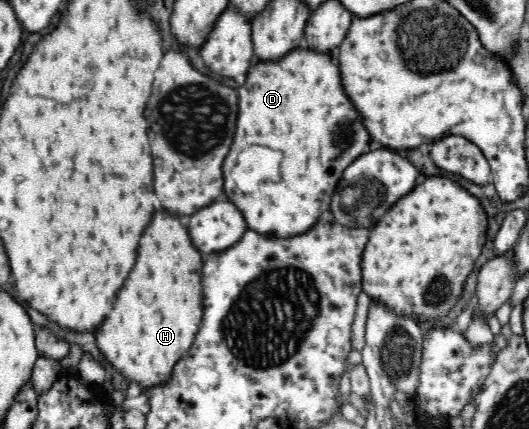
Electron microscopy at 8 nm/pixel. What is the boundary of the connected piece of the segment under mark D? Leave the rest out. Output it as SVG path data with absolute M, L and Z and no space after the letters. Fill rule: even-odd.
M296 49L286 55L284 61L256 65L254 71L250 71L246 85L238 89L238 99L240 109L236 135L222 165L224 191L236 209L244 215L248 229L260 235L276 235L275 241L302 237L320 222L320 215L324 211L330 210L332 191L336 189L332 185L336 179L340 181L342 169L346 169L359 155L370 151L366 129L358 123L358 115L354 115L350 103L346 103L346 95L342 95L338 83L338 67L328 55ZM254 145L266 147L264 153L280 153L276 155L276 165L250 165L258 161L248 159L258 159L258 153L262 153Z

